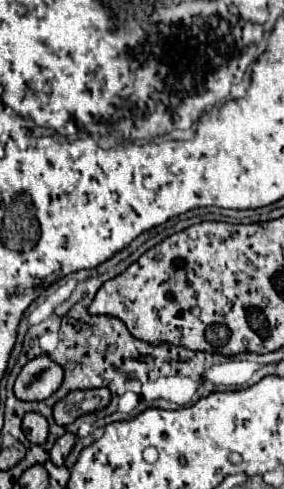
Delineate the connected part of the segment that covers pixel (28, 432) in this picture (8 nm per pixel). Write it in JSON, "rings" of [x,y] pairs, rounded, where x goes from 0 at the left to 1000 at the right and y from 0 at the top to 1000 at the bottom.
{"rings":[[[106,840],[77,857],[77,881],[85,881],[85,890],[99,894],[106,906],[148,910],[169,894],[169,861],[162,861],[155,849]]]}

